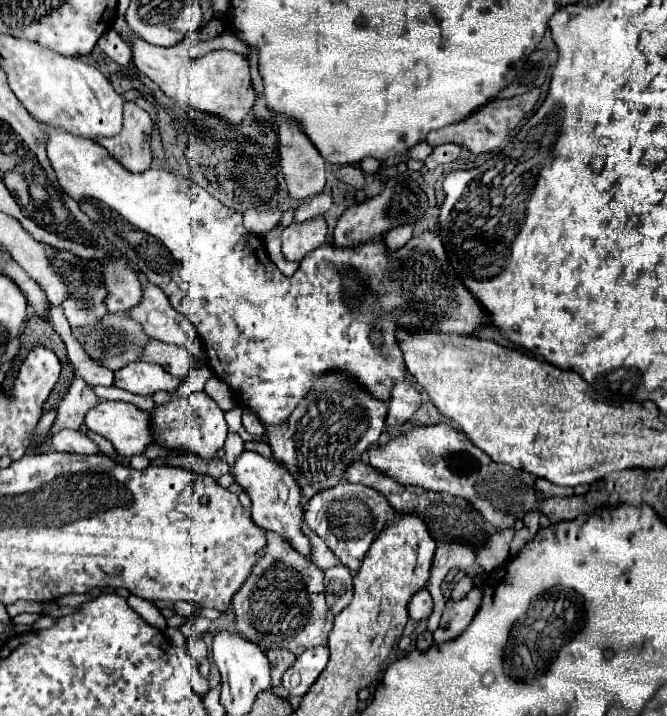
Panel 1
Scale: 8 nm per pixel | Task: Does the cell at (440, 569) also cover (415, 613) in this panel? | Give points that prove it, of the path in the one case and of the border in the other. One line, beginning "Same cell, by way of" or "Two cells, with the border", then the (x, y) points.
Two cells, with the border (425, 588), (431, 594), (433, 600), (433, 610), (431, 616), (427, 619), (427, 621)

